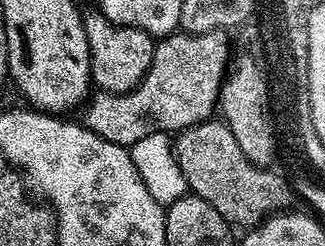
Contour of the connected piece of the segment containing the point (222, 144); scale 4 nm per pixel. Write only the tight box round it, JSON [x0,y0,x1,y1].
[174,119,294,227]

